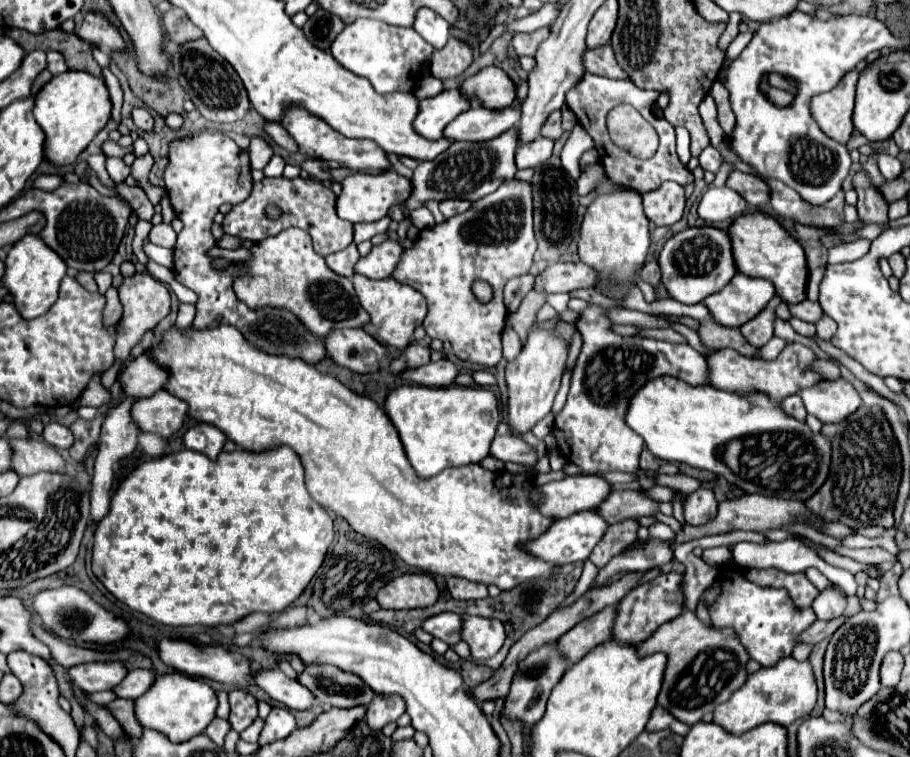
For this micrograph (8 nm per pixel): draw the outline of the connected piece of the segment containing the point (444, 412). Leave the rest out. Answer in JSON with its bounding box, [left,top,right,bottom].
[383,384,499,478]

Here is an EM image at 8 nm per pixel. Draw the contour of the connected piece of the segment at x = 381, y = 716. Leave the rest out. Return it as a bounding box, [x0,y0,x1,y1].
[365,696,405,730]

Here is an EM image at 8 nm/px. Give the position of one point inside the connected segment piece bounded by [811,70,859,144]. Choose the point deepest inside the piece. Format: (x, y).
(833, 110)

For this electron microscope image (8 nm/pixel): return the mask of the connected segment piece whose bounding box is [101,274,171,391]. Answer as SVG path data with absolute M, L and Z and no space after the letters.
M135 274L131 278L125 278L123 284L119 286L119 300L123 304L123 316L119 320L119 332L117 332L117 342L115 342L115 362L101 375L101 385L106 390L110 391L116 382L118 372L121 366L127 362L131 348L143 338L145 332L153 330L169 314L171 304L167 304L167 296L161 290L165 290L165 286L161 286L161 282L151 278L149 274Z

